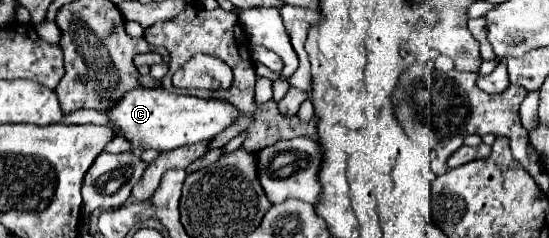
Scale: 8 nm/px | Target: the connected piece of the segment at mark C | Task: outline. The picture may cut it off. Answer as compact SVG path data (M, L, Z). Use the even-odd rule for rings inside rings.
M136 88L134 92L128 92L114 108L110 108L108 118L116 122L126 140L132 144L132 148L154 148L160 152L168 152L180 146L196 144L200 140L210 140L228 126L232 126L240 110L230 104L228 100L218 98L196 98L186 94L172 94L164 88Z

